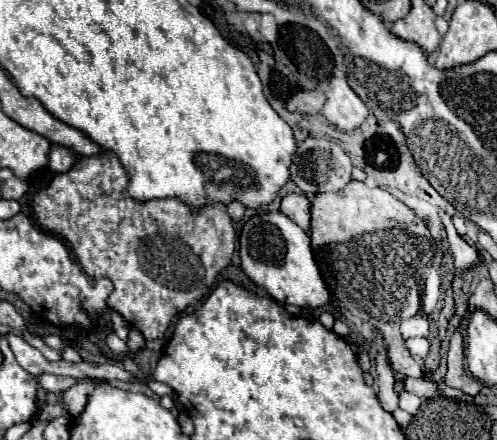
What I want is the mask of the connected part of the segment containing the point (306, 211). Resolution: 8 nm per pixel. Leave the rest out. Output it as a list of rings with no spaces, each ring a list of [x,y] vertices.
[[[289,194],[281,202],[281,212],[289,216],[307,234],[311,232],[311,202],[303,194]]]

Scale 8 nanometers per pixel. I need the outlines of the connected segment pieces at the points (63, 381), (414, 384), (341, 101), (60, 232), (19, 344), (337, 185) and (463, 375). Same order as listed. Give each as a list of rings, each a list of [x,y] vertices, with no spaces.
[[[43,374],[37,378],[37,382],[47,390],[47,392],[59,392],[63,394],[67,388],[71,388],[75,382],[79,382],[77,378],[71,376],[55,376],[55,374]]]
[[[407,378],[407,380],[405,380],[405,390],[407,390],[407,392],[413,392],[413,394],[417,394],[417,396],[423,396],[423,398],[437,396],[437,386],[435,386],[433,382],[415,380],[415,378]]]
[[[333,78],[327,88],[327,102],[323,106],[323,116],[341,130],[355,130],[367,118],[369,110],[355,96],[345,78]]]
[[[113,152],[79,158],[67,174],[57,174],[49,188],[35,194],[33,214],[41,228],[71,244],[91,280],[107,276],[113,282],[115,290],[107,306],[117,310],[145,340],[155,340],[167,332],[171,318],[197,298],[205,298],[219,272],[231,264],[235,228],[225,204],[211,204],[193,214],[175,198],[135,202],[125,196],[127,180]]]
[[[9,334],[7,340],[11,344],[11,350],[13,350],[19,366],[25,368],[29,374],[37,376],[37,374],[41,374],[41,372],[45,372],[49,368],[49,362],[43,358],[43,354],[37,348],[29,346],[21,336]]]
[[[307,138],[299,144],[293,164],[291,164],[291,178],[305,194],[319,194],[319,192],[339,192],[343,190],[351,178],[351,160],[349,156],[331,140],[327,138]]]
[[[457,328],[457,332],[451,338],[451,344],[449,344],[445,384],[463,390],[469,396],[475,396],[479,392],[479,380],[475,380],[471,376],[471,372],[465,370],[465,354],[463,354],[463,334],[461,334],[461,328]]]

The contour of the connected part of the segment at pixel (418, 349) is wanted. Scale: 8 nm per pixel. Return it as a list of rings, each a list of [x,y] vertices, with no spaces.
[[[407,338],[405,344],[411,350],[411,354],[415,354],[419,358],[427,358],[427,354],[429,354],[429,340],[427,338]]]

